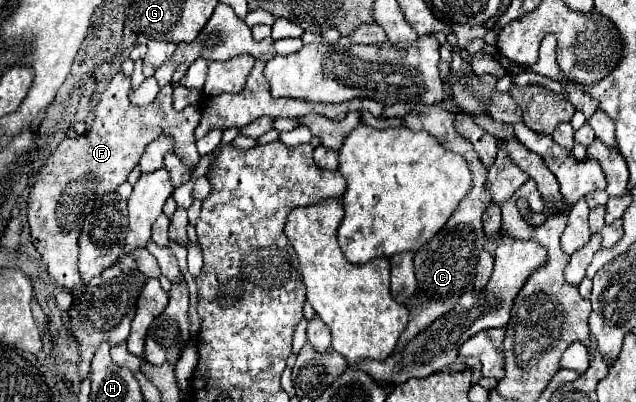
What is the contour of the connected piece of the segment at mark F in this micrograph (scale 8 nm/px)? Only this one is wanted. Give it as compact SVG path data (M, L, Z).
M118 73L100 95L100 103L94 109L92 129L82 137L64 139L48 163L40 169L28 201L28 223L34 245L42 253L46 271L54 285L70 291L82 287L78 273L78 238L82 223L98 197L116 191L118 185L126 181L150 141L168 133L174 137L174 153L190 167L198 163L200 155L196 151L194 129L200 121L200 109L190 105L182 111L174 111L172 89L172 83L168 83L150 105L136 107L128 99L130 79Z

